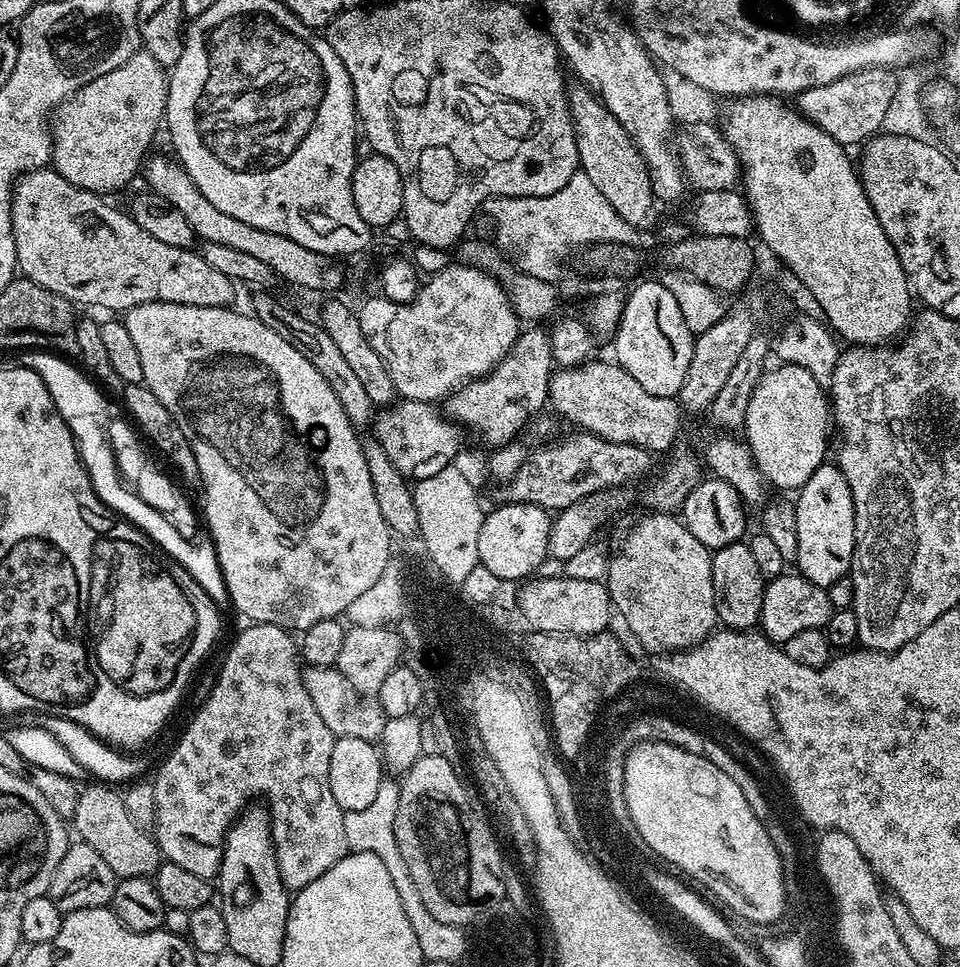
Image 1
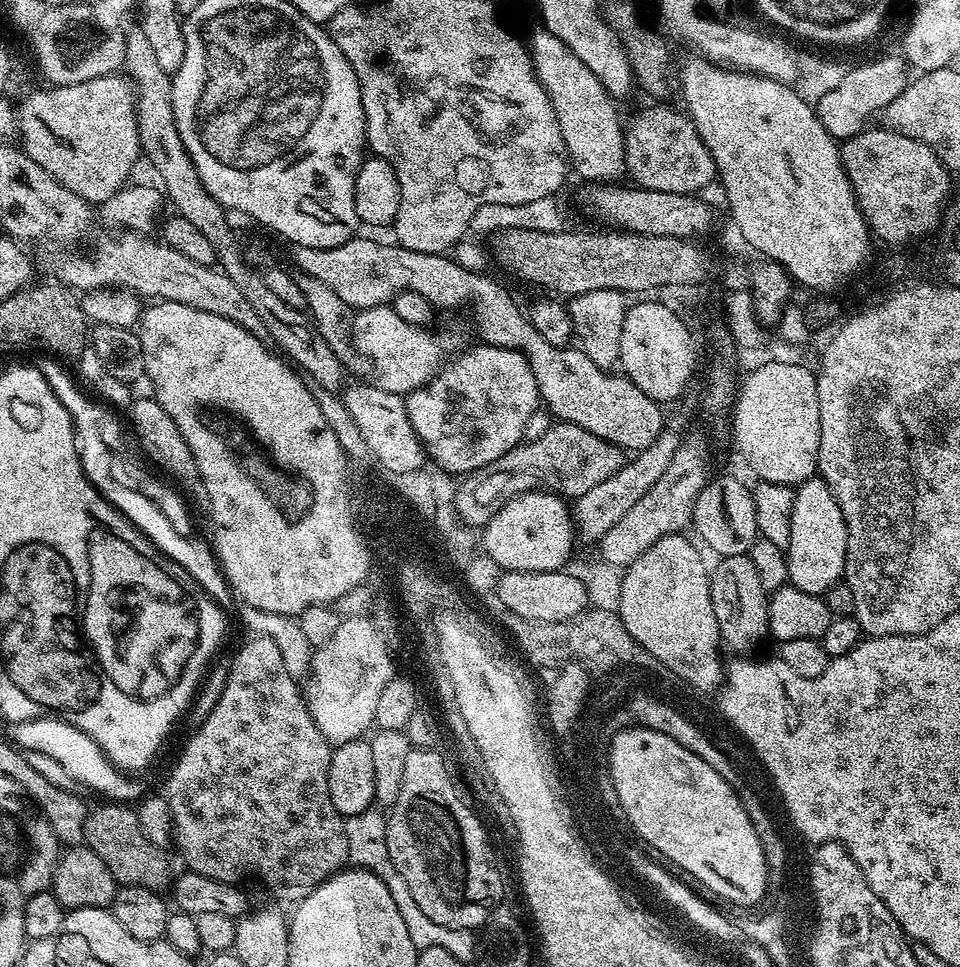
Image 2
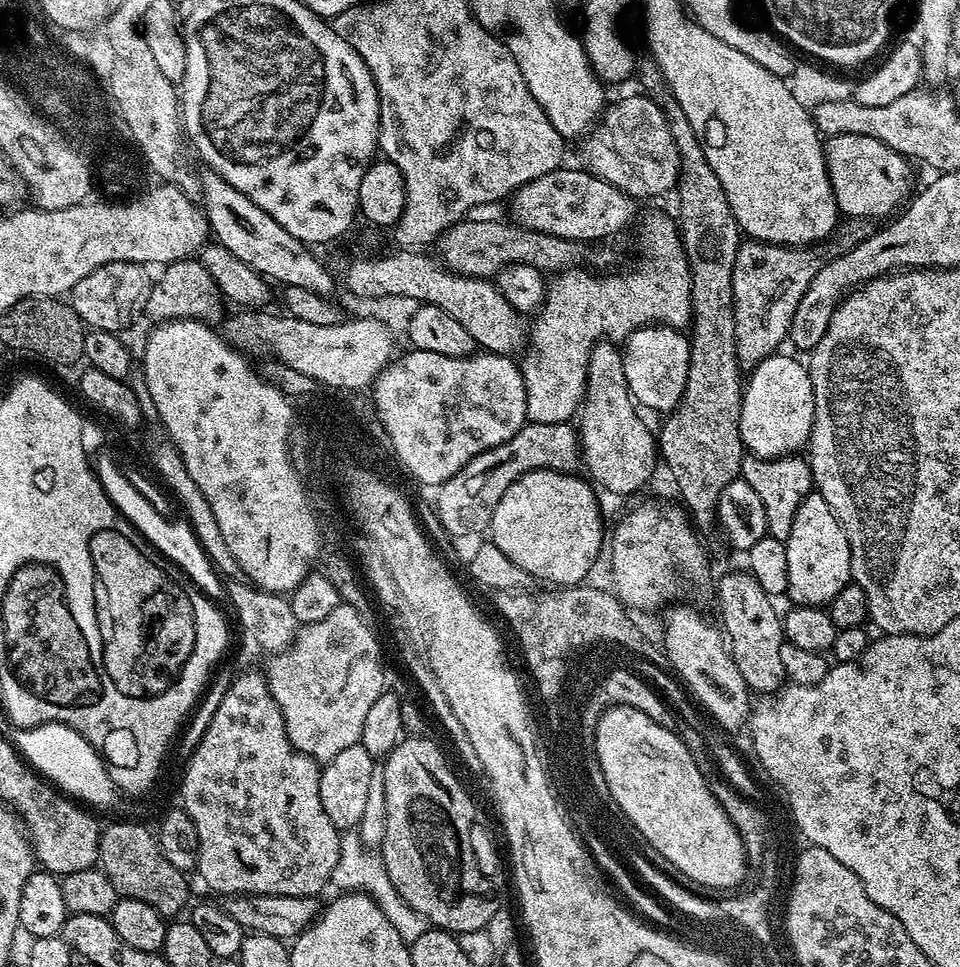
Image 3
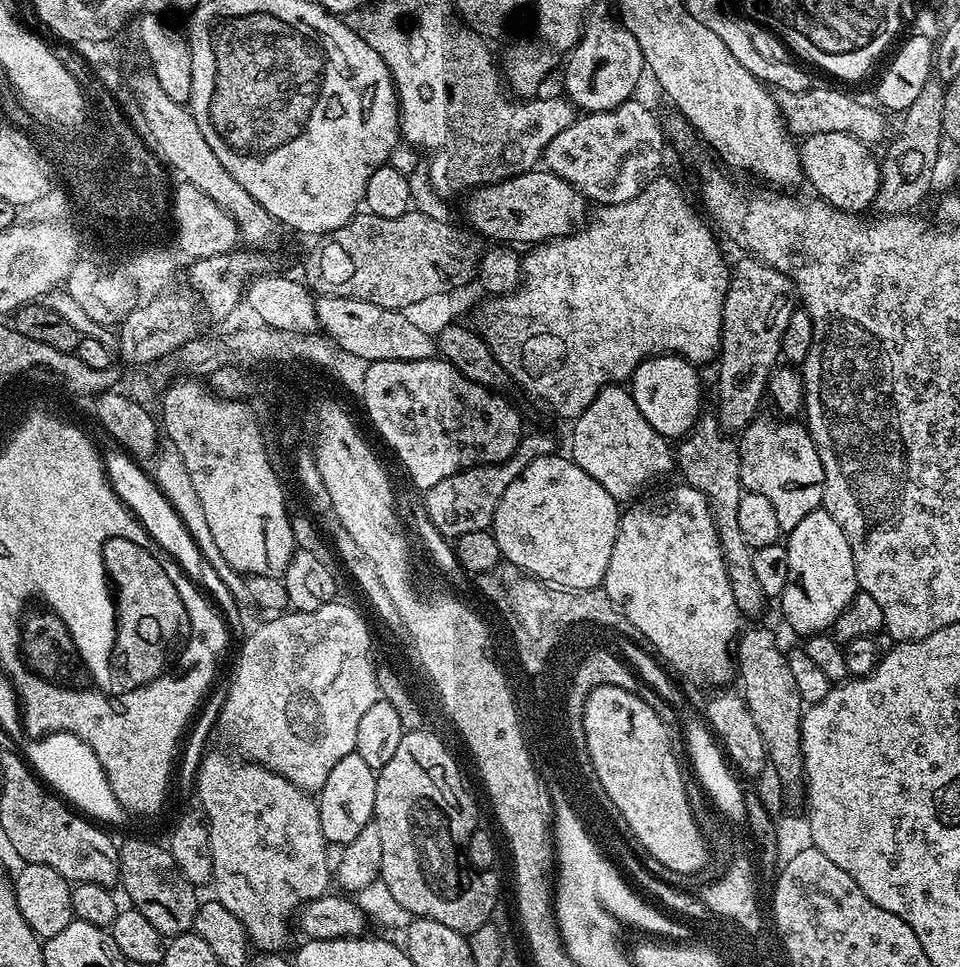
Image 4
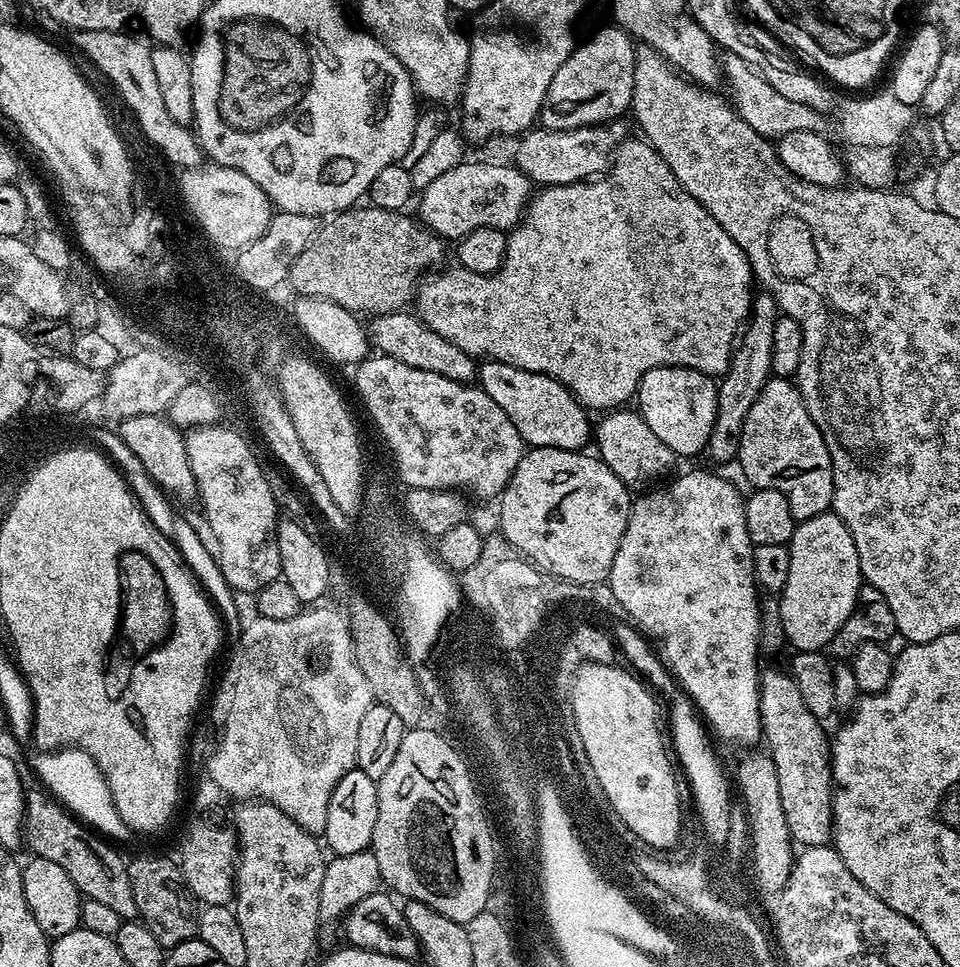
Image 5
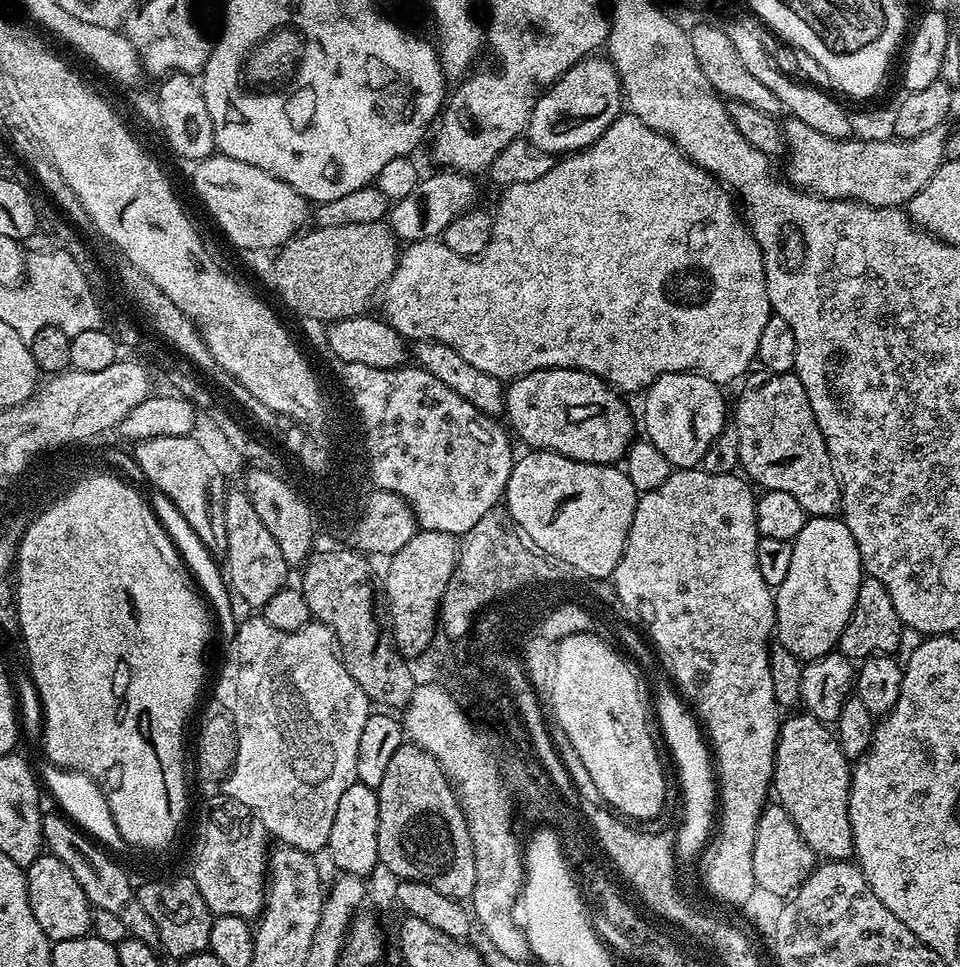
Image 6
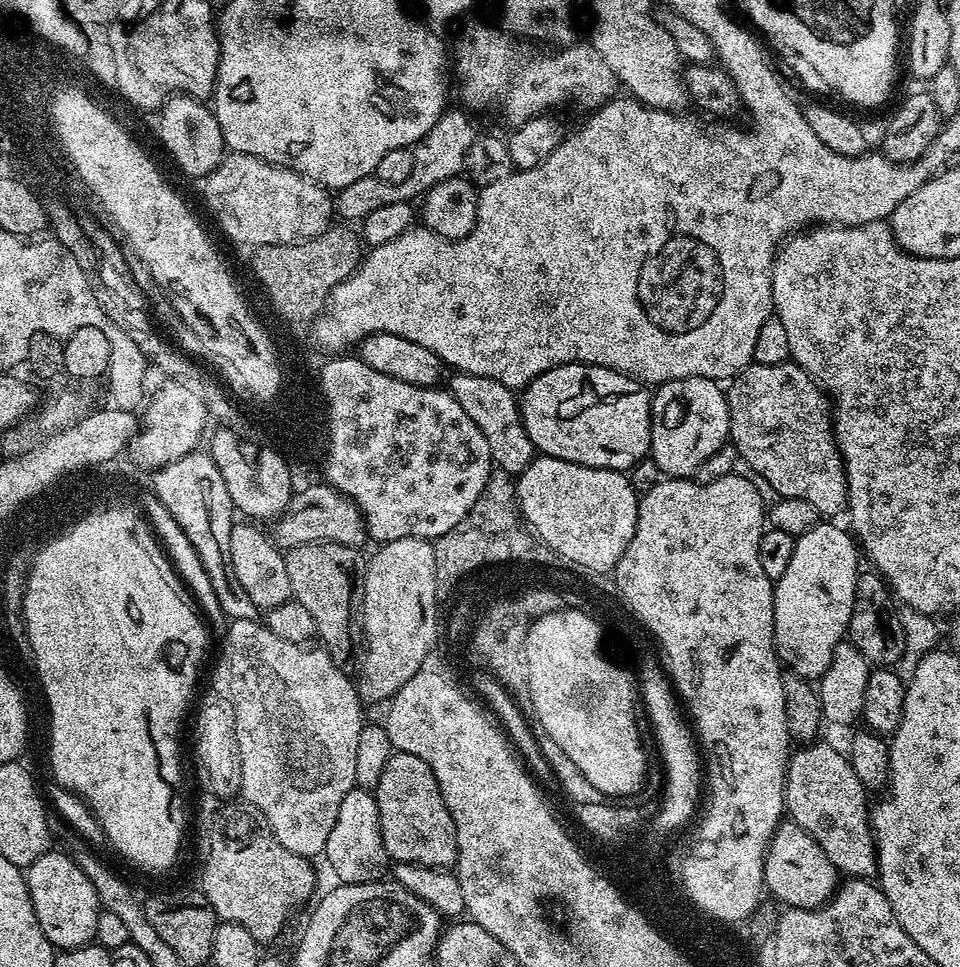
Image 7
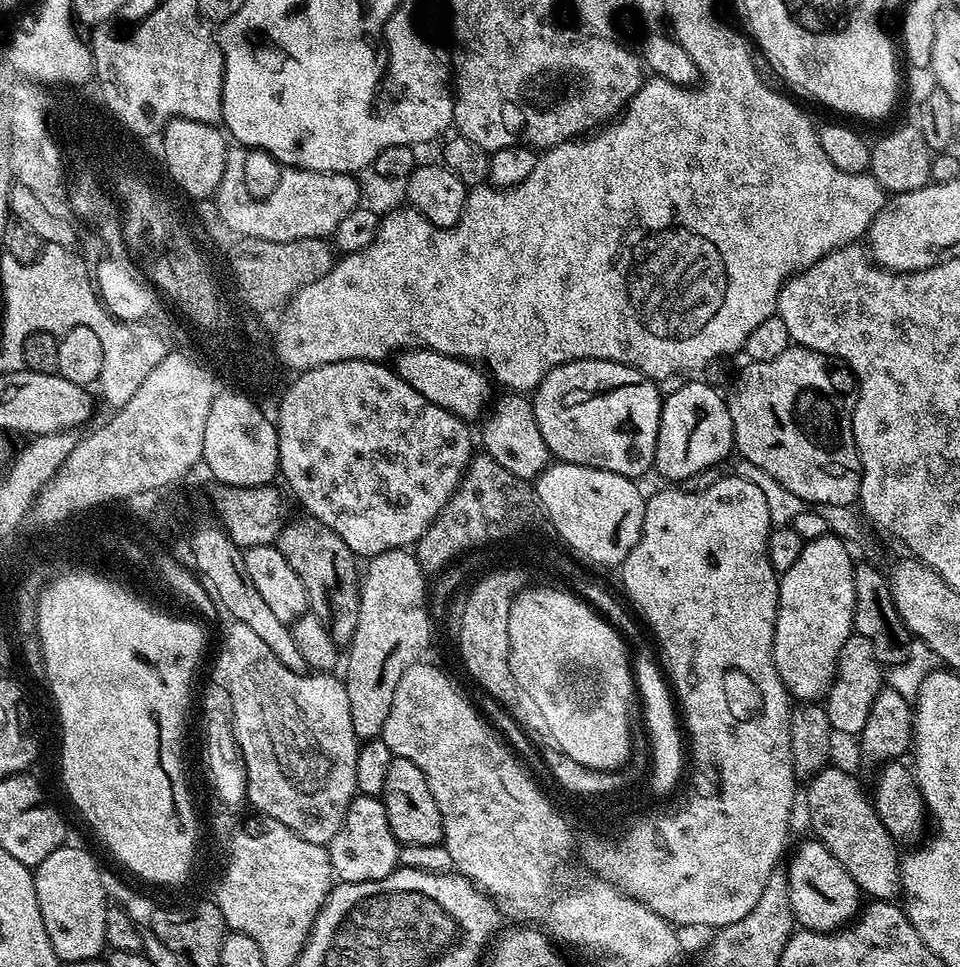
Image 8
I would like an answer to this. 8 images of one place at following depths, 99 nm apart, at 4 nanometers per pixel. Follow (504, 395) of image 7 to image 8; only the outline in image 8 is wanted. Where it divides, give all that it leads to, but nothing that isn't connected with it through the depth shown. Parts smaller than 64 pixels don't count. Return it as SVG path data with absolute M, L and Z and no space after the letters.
M524 394L504 395L508 396L502 397L497 404L495 401L491 405L490 411L483 417L483 451L490 457L493 464L497 464L503 470L508 470L511 475L516 475L518 479L535 481L536 477L548 467L550 453L542 438L542 430L538 430L532 401Z

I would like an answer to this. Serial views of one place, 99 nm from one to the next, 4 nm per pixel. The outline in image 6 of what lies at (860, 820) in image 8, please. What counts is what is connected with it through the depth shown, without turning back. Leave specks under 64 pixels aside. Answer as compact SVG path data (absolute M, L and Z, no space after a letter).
M799 714L783 721L776 740L776 765L772 771L775 799L790 814L798 834L824 860L851 861L854 834L850 826L852 768L837 740L837 733L813 716Z

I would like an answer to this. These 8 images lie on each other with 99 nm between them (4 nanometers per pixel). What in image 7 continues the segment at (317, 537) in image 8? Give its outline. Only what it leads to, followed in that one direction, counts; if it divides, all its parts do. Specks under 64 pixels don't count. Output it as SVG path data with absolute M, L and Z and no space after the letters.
M341 543L299 544L285 553L293 599L307 608L315 622L317 637L335 665L345 667L352 650L352 584L363 585L367 563L363 553Z

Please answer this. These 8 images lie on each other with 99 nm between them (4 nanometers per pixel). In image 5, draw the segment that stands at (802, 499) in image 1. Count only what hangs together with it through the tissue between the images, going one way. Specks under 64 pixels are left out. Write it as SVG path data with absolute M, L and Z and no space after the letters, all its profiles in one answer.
M826 511L820 516L799 521L788 549L790 574L784 591L778 596L785 638L796 652L827 649L842 622L850 618L850 610L854 610L862 583L854 538L850 538L850 530L846 530L837 516Z

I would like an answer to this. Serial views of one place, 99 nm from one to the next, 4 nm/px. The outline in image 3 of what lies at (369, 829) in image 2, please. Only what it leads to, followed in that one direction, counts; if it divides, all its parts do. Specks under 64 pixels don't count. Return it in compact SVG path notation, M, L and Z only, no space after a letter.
M341 831L338 862L334 865L334 874L330 884L333 889L340 888L336 890L341 893L360 892L363 896L371 898L378 906L378 910L382 910L382 914L386 914L390 926L394 926L394 930L398 930L398 938L402 938L404 943L409 946L430 927L428 919L422 914L418 914L418 910L411 908L402 898L402 894L398 894L398 890L394 890L394 882L390 882L390 874L386 874L384 857L380 855L379 851L369 848L362 842L359 831Z

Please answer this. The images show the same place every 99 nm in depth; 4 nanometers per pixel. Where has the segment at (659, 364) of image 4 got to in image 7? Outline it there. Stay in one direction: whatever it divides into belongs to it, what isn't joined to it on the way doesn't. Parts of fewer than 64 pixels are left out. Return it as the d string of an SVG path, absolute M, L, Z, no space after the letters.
M678 378L659 385L654 392L658 411L652 418L652 447L650 458L668 478L695 477L698 466L710 458L710 454L729 443L728 397L725 389L717 381L706 378Z

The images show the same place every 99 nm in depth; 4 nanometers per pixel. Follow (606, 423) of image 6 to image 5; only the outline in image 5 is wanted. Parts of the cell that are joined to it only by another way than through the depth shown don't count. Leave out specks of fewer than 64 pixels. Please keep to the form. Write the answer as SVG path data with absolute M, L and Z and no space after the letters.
M485 359L478 368L478 386L483 392L490 394L490 398L494 398L494 402L498 402L498 406L502 406L506 418L510 418L510 422L514 422L525 445L534 448L561 448L574 452L583 449L584 443L587 440L589 443L593 439L594 424L593 421L588 421L589 409L577 400L576 395L566 385L550 378L545 372L531 372L525 368L510 366L506 362Z

